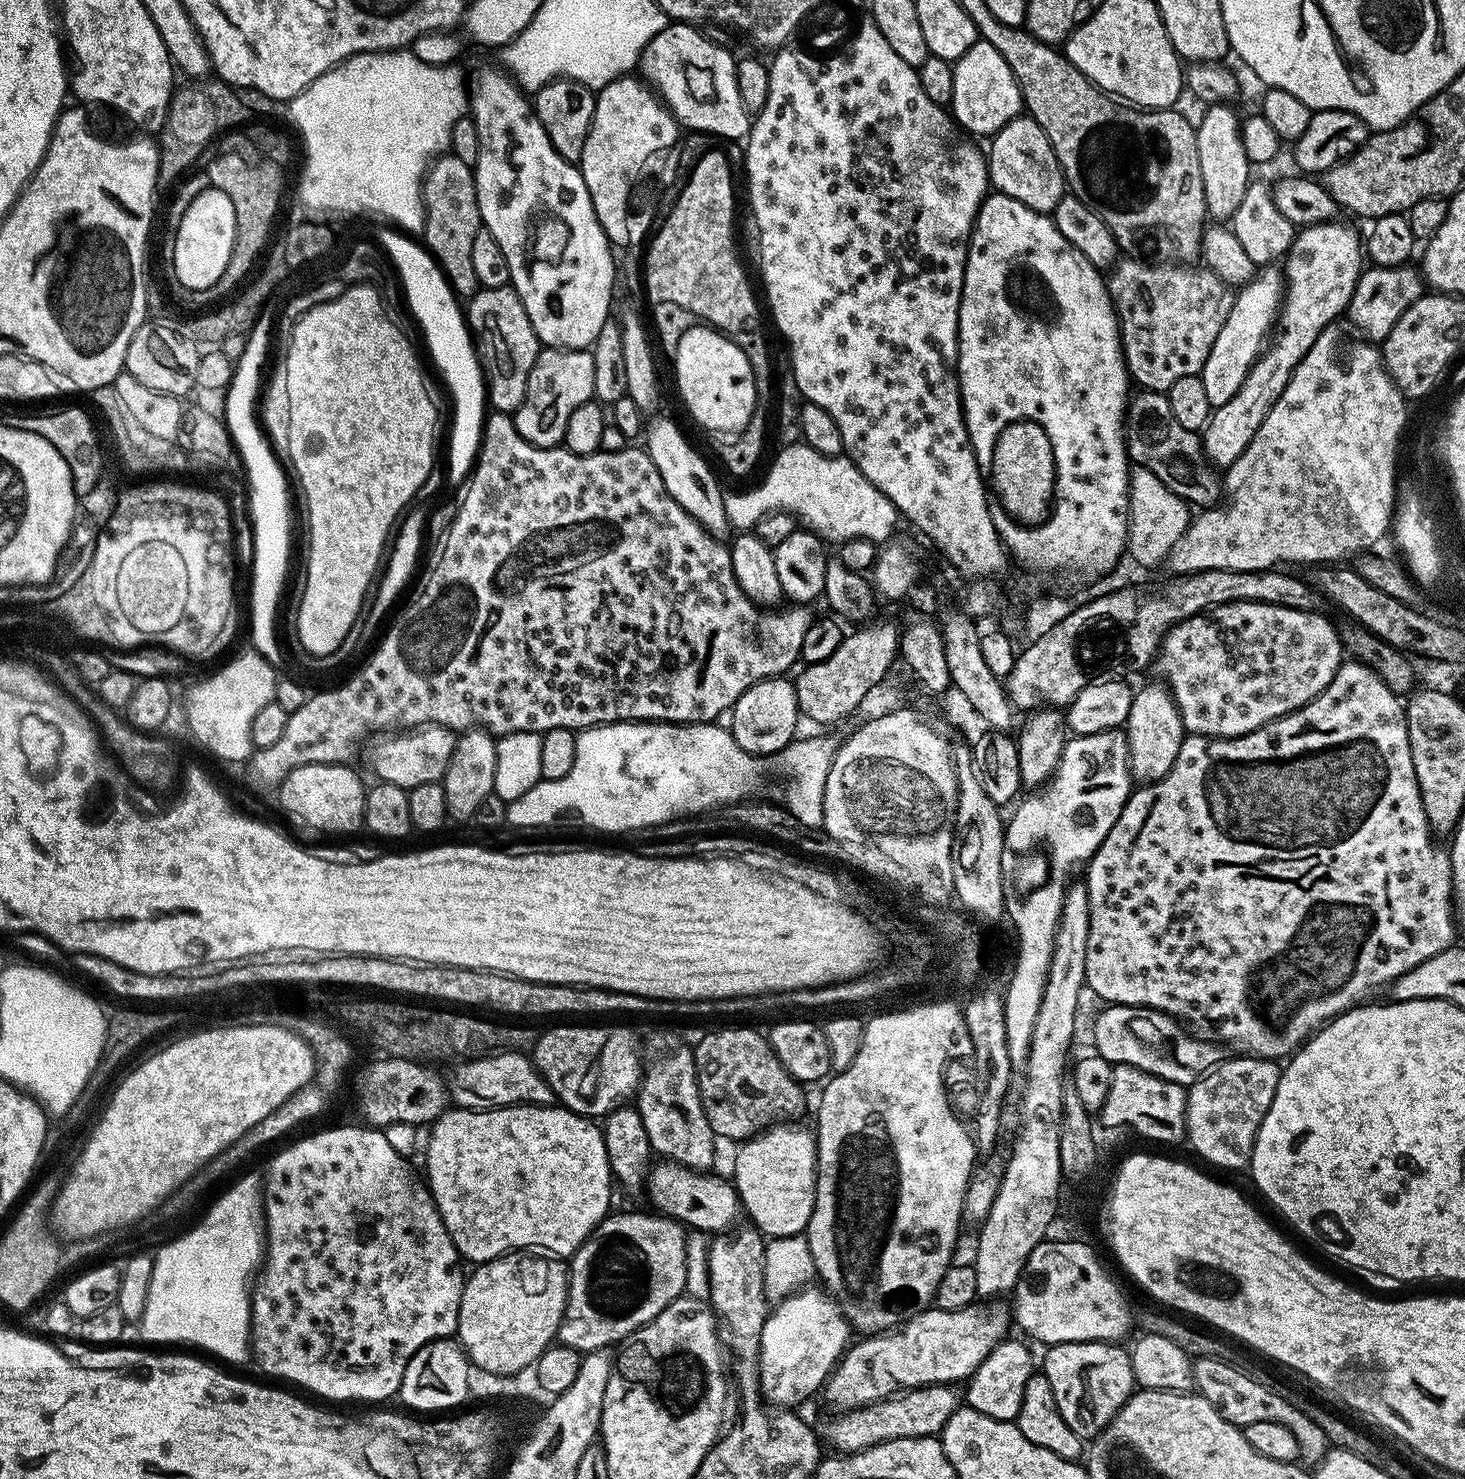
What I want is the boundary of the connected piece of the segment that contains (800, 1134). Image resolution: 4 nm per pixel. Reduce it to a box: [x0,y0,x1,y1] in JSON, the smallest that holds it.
[734,1122,816,1237]

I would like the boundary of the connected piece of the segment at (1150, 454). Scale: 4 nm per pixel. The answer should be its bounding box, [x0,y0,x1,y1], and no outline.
[1124,390,1222,510]

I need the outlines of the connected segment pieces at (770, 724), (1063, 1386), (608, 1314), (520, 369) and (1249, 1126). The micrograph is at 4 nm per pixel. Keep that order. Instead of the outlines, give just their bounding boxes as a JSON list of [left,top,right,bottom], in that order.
[[730,678,801,756],[1042,1340,1137,1438],[558,1211,690,1354],[467,286,542,414],[1185,1056,1281,1169]]

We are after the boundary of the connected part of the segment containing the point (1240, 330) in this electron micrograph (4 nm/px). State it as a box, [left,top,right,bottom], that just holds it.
[1199,266,1285,406]

